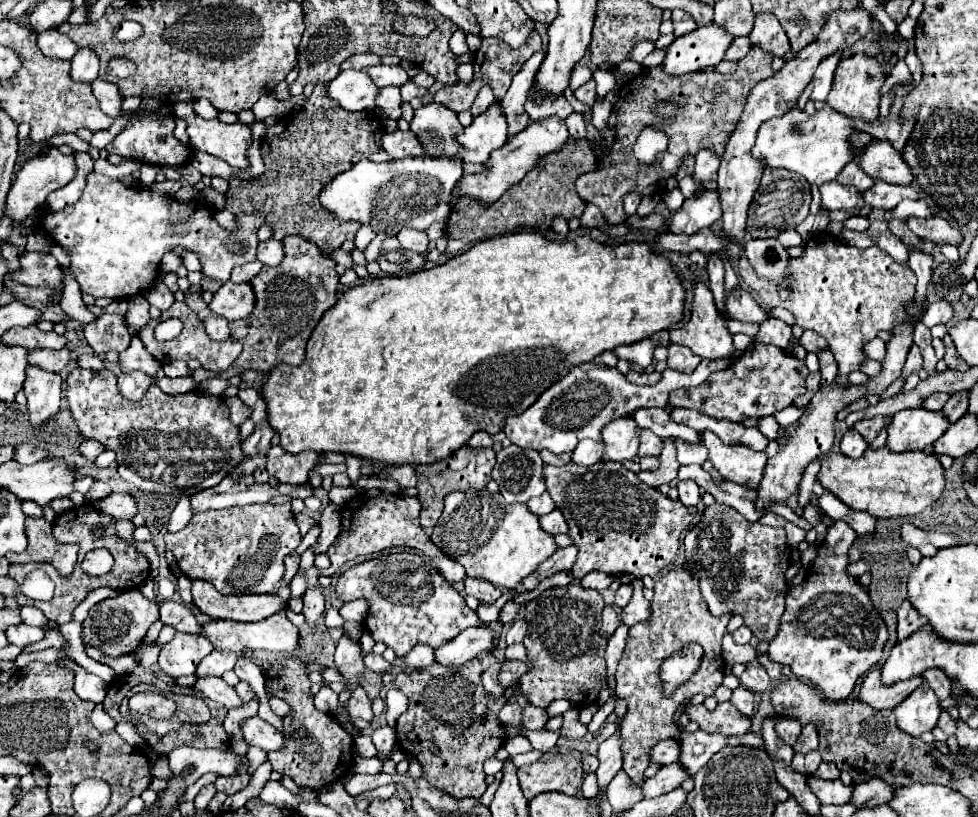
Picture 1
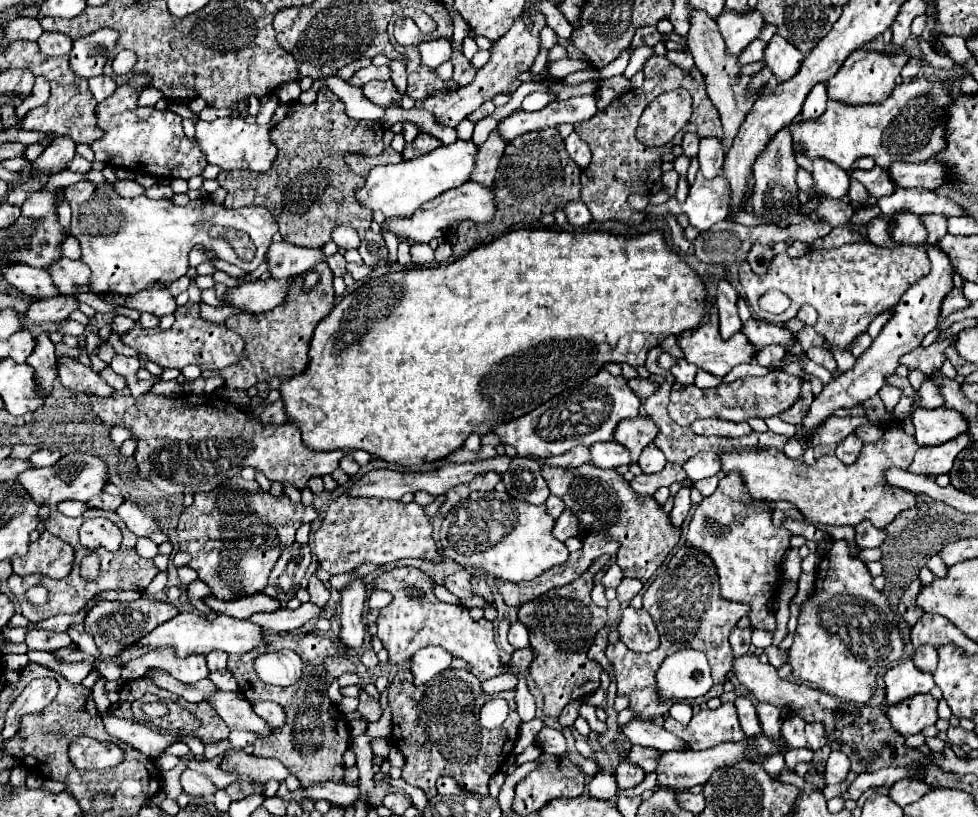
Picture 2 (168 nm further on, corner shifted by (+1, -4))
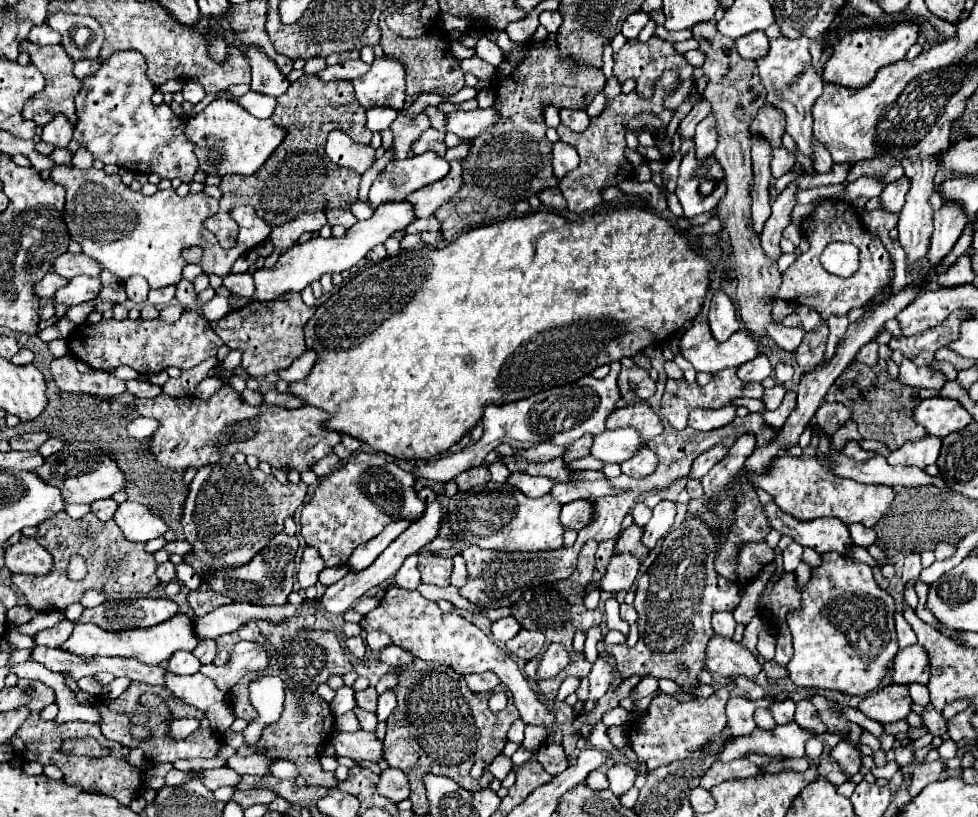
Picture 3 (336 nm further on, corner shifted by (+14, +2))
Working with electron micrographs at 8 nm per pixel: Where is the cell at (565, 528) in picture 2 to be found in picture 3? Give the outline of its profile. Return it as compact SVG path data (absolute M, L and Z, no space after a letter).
M576 500L576 502L564 504L560 510L560 524L566 530L578 532L582 526L586 526L586 522L590 522L590 518L592 518L590 510L592 510L592 502L588 502L588 500Z

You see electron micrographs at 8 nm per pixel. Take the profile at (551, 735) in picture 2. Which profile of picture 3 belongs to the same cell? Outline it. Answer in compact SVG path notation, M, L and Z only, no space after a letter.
M548 742L542 746L536 754L536 760L550 772L550 774L562 774L568 768L568 758L564 754L564 748L556 742Z

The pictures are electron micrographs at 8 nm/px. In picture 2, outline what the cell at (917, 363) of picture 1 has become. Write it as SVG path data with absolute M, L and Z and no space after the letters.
M957 336L939 340L939 342L931 344L929 348L921 348L921 346L919 346L919 348L915 348L913 352L905 354L903 360L901 360L901 364L905 364L909 370L917 368L917 370L921 370L925 376L929 376L931 372L935 372L935 370L941 368L941 364L945 362L945 354L943 354L943 352L945 352L947 346L953 344L955 338L957 338Z

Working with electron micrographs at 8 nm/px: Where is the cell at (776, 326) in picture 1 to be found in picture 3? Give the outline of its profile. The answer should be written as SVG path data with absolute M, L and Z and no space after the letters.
M762 352L754 360L738 368L738 378L742 378L744 382L762 382L770 374L772 374L772 366L768 362L768 356Z

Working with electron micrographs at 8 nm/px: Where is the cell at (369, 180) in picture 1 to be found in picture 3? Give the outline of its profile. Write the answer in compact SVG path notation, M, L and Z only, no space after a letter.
M436 152L392 160L370 186L370 202L372 206L380 206L384 202L400 202L408 194L444 178L448 170L448 160Z

